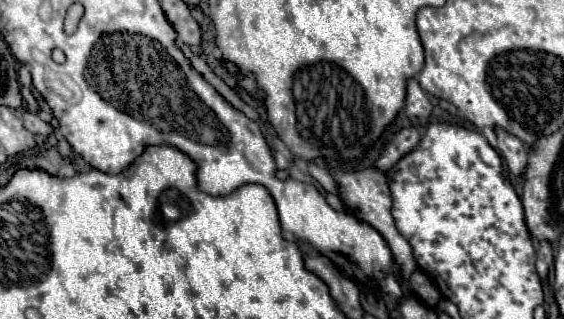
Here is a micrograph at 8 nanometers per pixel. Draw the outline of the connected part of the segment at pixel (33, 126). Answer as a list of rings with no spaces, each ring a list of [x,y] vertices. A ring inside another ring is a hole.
[[[24,112],[24,128],[28,130],[28,132],[32,132],[32,134],[38,134],[38,136],[48,136],[48,134],[52,134],[54,132],[54,128],[50,126],[50,124],[46,124],[46,122],[42,122],[36,114],[30,114],[30,112]]]

